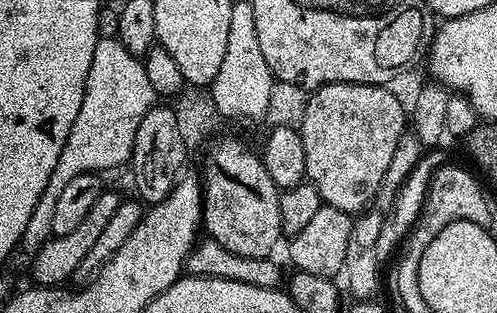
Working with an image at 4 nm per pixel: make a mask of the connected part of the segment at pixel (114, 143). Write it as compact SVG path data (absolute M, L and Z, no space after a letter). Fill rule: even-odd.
M100 38L93 49L93 65L89 65L89 77L85 81L85 93L81 110L77 112L77 121L73 121L65 149L61 149L61 157L57 157L57 166L49 176L49 185L45 185L45 193L41 193L37 209L33 209L29 225L25 225L21 247L28 251L28 256L35 256L41 245L51 238L53 208L57 206L57 197L61 197L65 185L69 185L73 177L111 171L122 163L124 166L130 160L141 117L145 117L145 113L149 113L156 103L157 96L143 68L143 59L129 53L129 49L125 49L118 38Z

